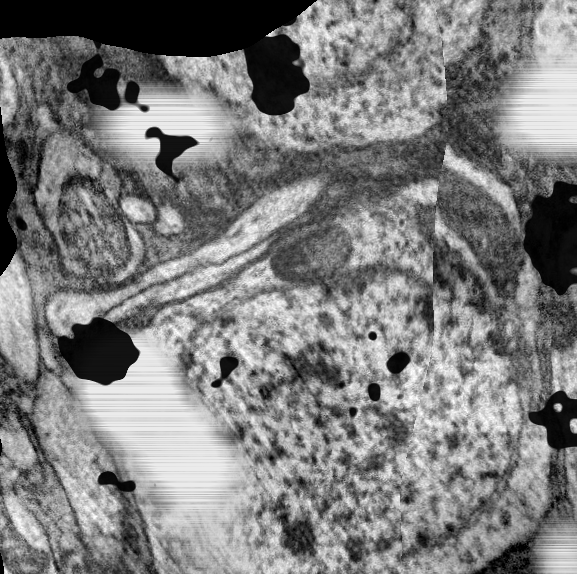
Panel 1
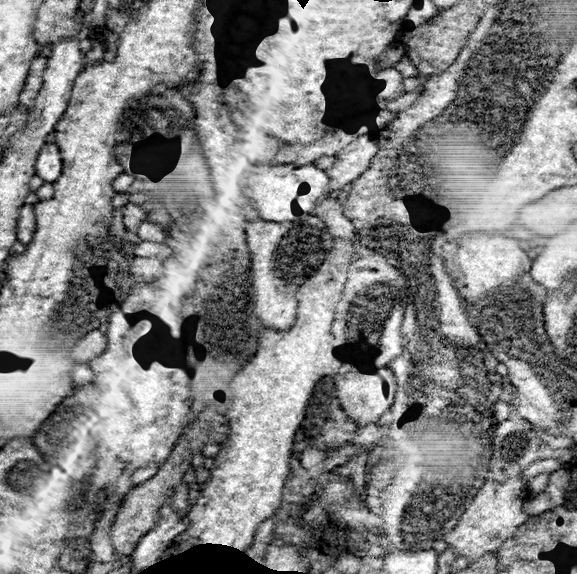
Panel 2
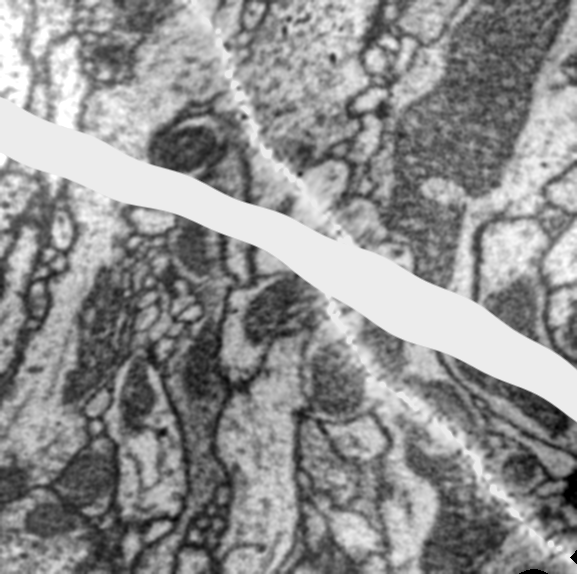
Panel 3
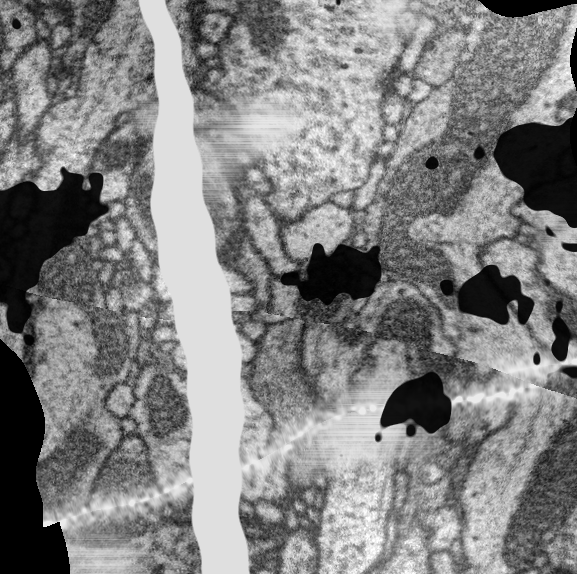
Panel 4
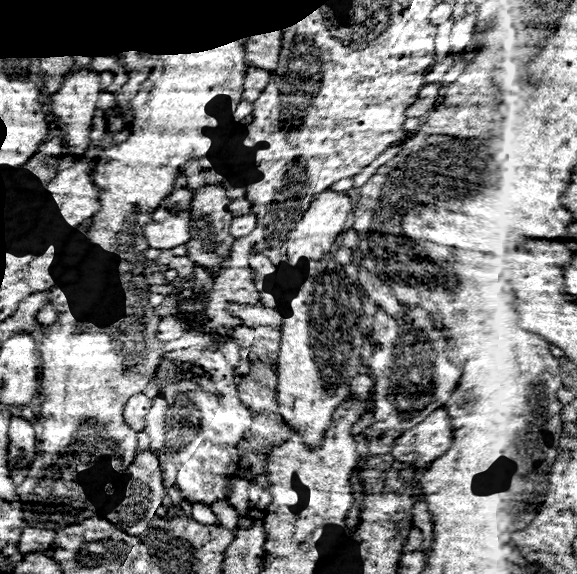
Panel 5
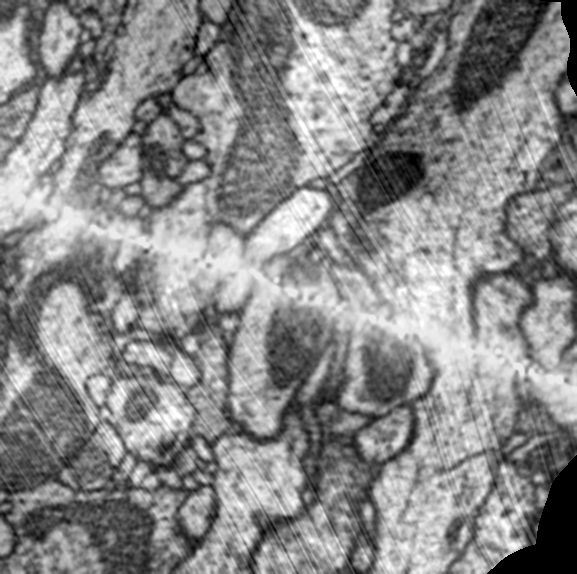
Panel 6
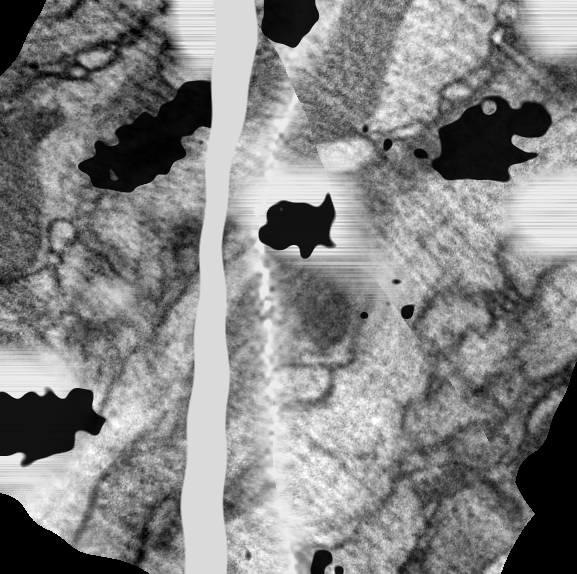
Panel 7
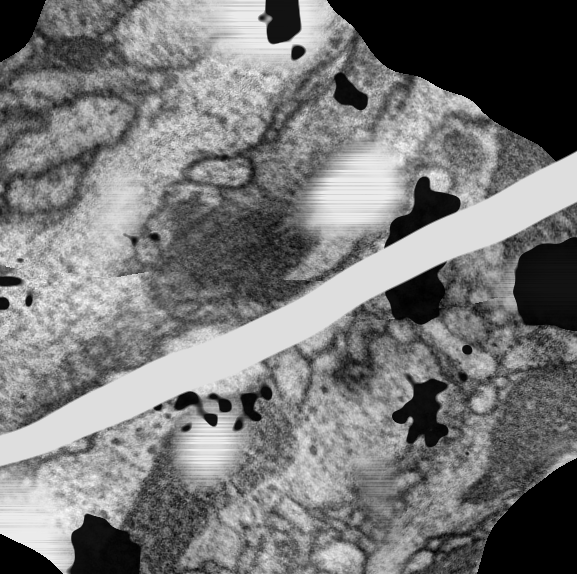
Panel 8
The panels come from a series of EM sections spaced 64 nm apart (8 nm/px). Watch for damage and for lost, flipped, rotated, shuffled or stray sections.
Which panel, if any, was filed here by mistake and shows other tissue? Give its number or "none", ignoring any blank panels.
1

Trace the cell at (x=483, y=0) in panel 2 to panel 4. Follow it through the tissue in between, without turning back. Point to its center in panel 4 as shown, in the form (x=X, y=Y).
(x=438, y=61)

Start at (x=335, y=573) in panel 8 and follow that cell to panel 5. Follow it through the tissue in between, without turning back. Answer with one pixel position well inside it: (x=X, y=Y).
(x=172, y=227)

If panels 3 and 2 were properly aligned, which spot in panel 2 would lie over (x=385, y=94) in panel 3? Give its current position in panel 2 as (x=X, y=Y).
(x=392, y=118)

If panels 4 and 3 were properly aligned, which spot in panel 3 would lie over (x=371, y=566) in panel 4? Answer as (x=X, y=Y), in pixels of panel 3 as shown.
(x=276, y=562)

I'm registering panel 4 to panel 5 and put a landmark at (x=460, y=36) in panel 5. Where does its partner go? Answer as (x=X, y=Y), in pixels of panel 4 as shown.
(x=431, y=49)

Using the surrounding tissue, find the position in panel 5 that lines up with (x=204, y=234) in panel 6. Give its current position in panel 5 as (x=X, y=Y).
(x=248, y=272)

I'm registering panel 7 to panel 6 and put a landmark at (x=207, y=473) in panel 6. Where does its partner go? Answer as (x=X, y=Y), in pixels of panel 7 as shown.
(x=109, y=378)

